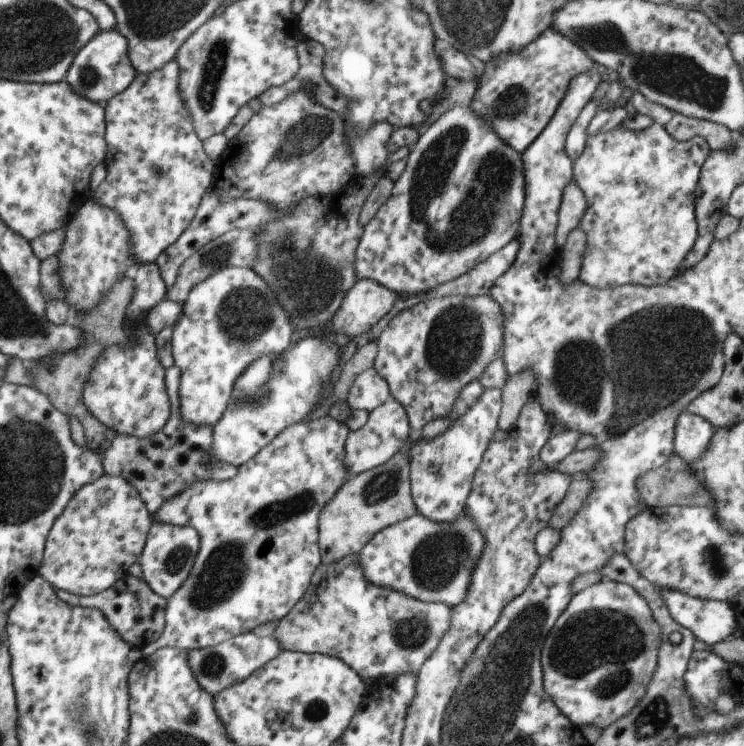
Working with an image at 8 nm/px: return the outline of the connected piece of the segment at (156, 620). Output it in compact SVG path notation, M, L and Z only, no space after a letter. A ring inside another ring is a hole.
M130 574L120 577L110 588L97 595L77 595L56 589L56 596L66 604L97 608L127 643L139 649L158 640L165 629L167 600L157 595L144 579L133 577Z

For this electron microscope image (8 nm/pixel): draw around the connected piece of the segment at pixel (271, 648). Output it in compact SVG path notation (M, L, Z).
M250 632L233 636L230 640L211 647L192 649L186 652L189 669L194 673L200 686L211 695L216 695L223 688L240 683L254 671L264 668L269 660L278 656L282 650L281 642L276 637L258 638Z

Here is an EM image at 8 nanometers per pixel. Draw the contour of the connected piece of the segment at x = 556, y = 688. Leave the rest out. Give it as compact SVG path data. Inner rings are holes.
M601 580L573 594L543 642L543 687L560 712L578 728L596 725L603 730L627 715L642 699L657 667L661 630L649 604L626 583Z

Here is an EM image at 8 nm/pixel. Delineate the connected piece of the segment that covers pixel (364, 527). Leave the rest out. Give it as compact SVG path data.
M415 434L384 464L350 477L322 507L319 516L321 562L330 564L345 556L358 555L364 545L383 528L417 514L411 496L411 447Z

